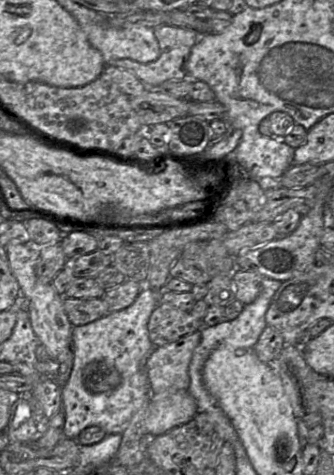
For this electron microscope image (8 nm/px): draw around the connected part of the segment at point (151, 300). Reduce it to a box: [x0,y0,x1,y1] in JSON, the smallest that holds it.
[62,285,161,439]

